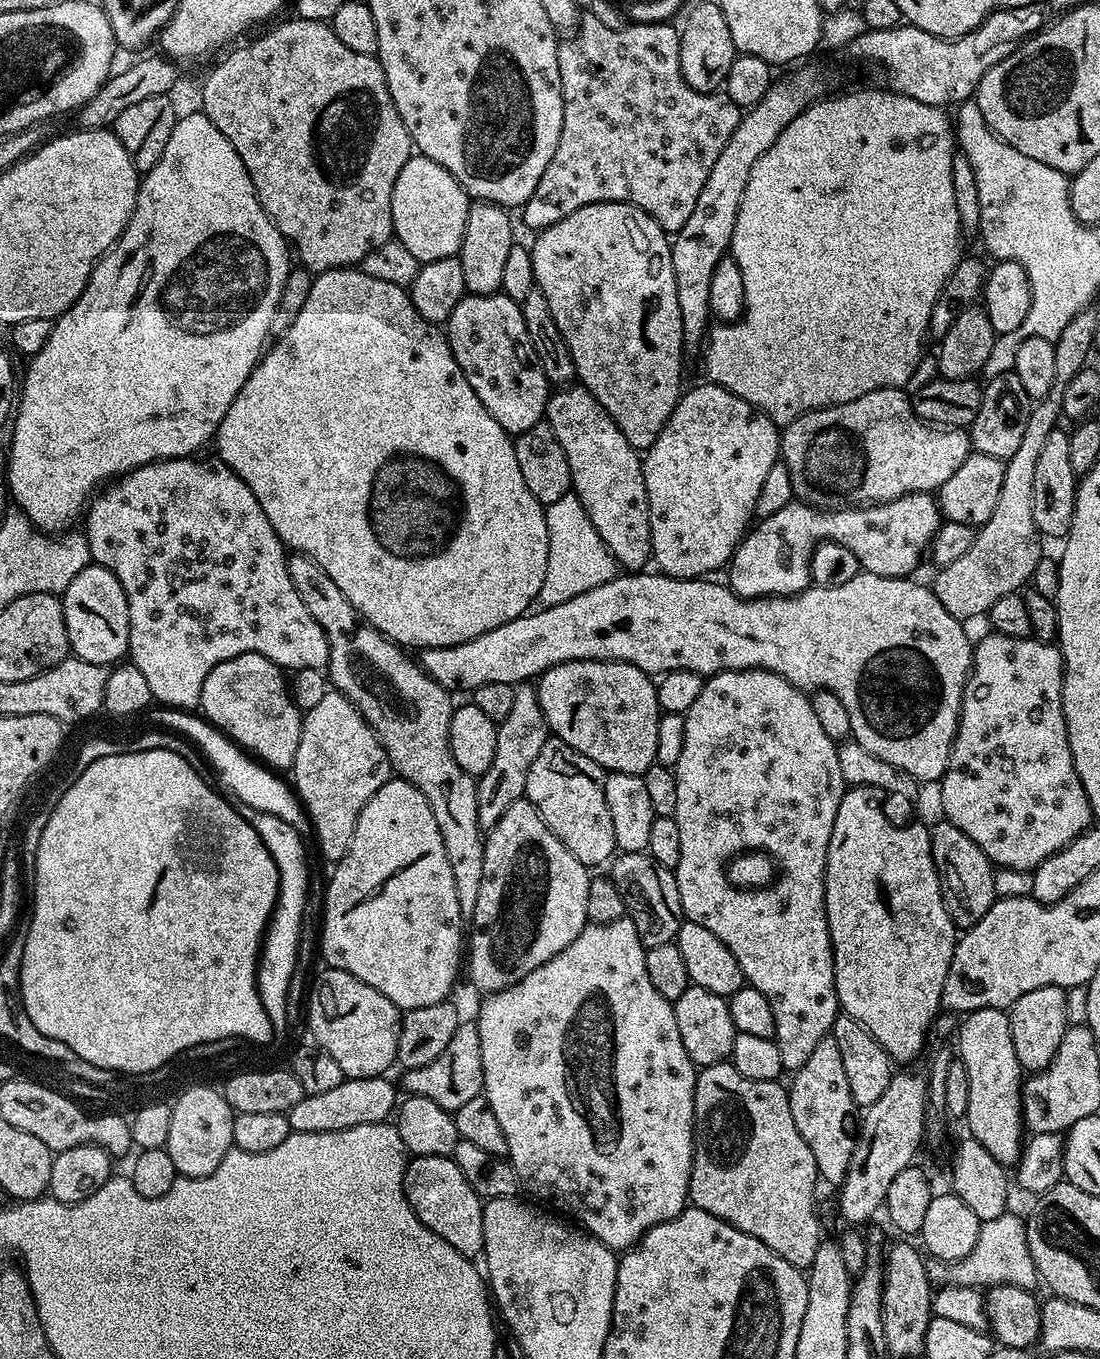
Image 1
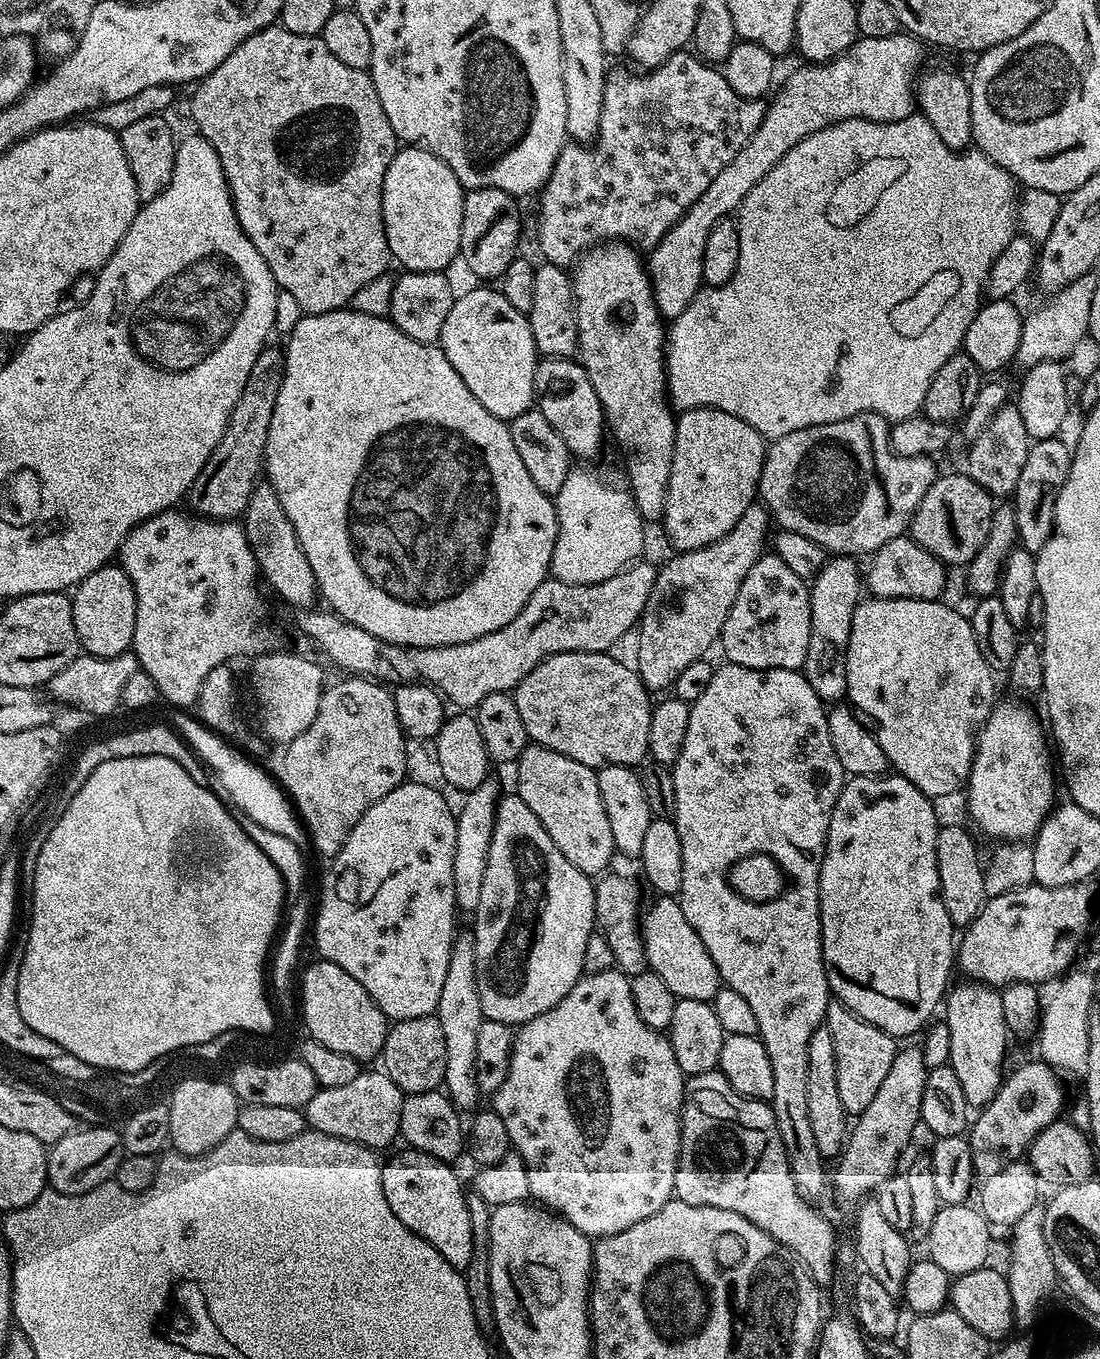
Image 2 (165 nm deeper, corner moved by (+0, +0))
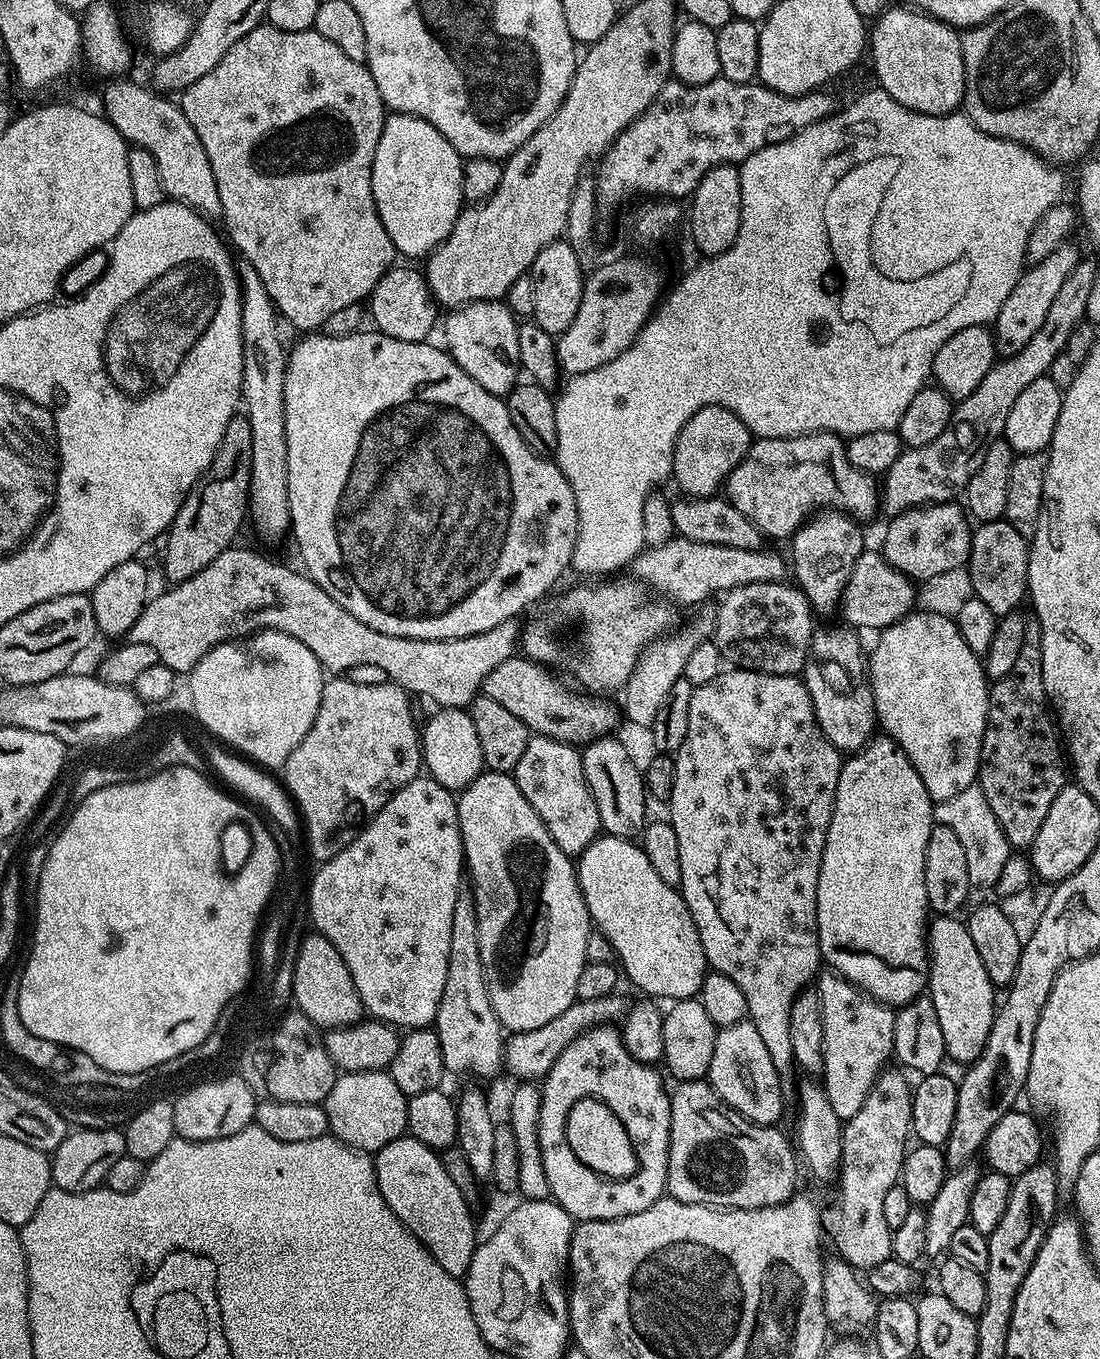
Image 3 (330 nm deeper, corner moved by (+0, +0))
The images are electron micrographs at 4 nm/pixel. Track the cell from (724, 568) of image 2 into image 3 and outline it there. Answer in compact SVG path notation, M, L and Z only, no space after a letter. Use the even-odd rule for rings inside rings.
M688 628L681 636L669 635L661 639L651 650L645 651L636 669L630 678L624 683L622 695L624 695L624 708L622 704L622 716L628 719L632 728L651 729L658 710L662 710L662 702L666 702L672 694L674 682L681 680L686 666L686 658L694 654L694 650L700 644L705 643L706 636L694 629Z

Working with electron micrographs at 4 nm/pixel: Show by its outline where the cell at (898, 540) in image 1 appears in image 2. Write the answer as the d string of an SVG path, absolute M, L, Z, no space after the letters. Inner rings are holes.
M765 554L746 574L734 606L720 632L719 647L724 647L724 660L730 664L770 670L800 670L804 667L806 650L810 646L809 585L782 558Z

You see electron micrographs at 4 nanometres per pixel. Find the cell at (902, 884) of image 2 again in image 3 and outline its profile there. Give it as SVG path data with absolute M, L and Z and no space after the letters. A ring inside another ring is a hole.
M887 734L877 735L868 741L859 752L849 755L843 761L836 787L836 801L832 807L832 817L828 823L828 833L824 843L824 853L818 874L818 894L816 895L816 929L820 935L820 955L829 969L835 970L845 980L852 981L871 999L885 1006L903 1006L910 1004L925 991L930 967L928 950L928 929L930 927L930 909L926 894L926 842L930 842L934 801L914 766L906 758L904 751Z

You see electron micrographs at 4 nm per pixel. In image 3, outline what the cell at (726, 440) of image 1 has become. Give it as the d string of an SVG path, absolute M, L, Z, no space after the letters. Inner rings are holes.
M706 406L700 408L698 414L682 426L682 430L676 439L676 449L672 451L672 476L676 484L681 488L683 495L688 498L712 498L721 491L722 485L727 481L728 475L744 461L744 455L754 443L754 437L748 431L747 426L742 423L730 410L718 406Z

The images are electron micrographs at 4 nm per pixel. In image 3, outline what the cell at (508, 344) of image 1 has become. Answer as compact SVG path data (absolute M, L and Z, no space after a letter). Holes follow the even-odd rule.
M476 300L453 309L448 316L444 324L444 344L450 357L488 393L507 397L517 383L517 374L520 374L519 325L515 313L500 300Z

